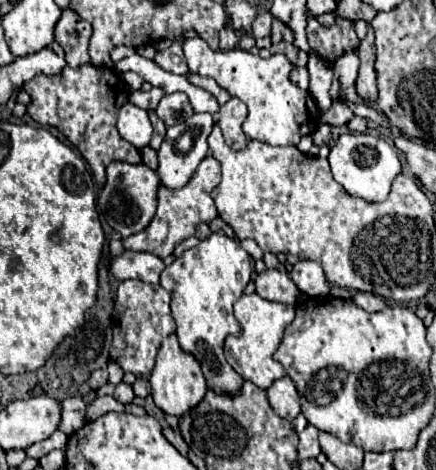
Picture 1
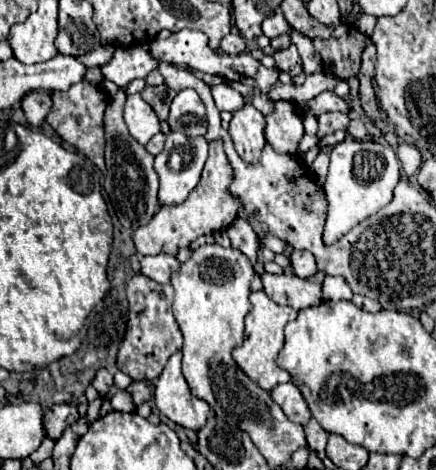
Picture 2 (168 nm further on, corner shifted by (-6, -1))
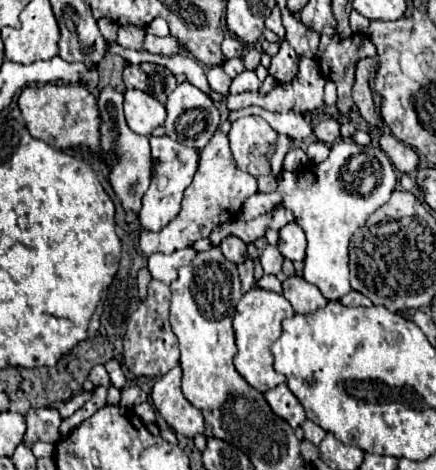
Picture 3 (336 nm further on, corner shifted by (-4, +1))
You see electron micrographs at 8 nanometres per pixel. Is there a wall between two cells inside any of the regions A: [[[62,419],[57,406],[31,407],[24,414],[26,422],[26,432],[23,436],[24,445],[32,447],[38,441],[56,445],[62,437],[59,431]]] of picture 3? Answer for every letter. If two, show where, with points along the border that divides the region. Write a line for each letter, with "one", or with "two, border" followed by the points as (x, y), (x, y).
A: one

